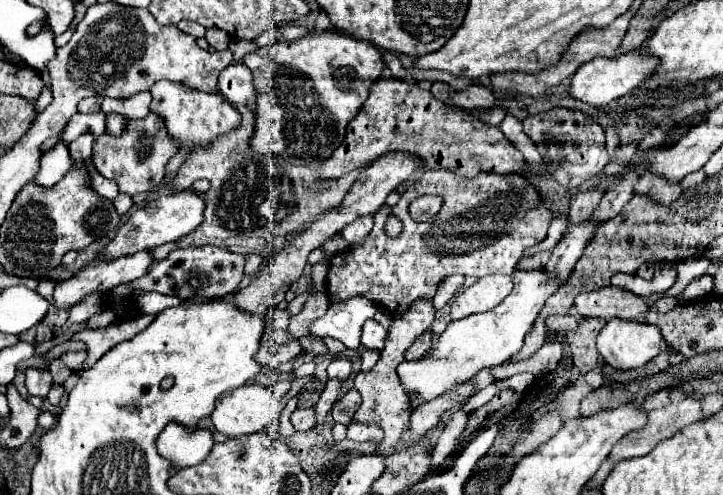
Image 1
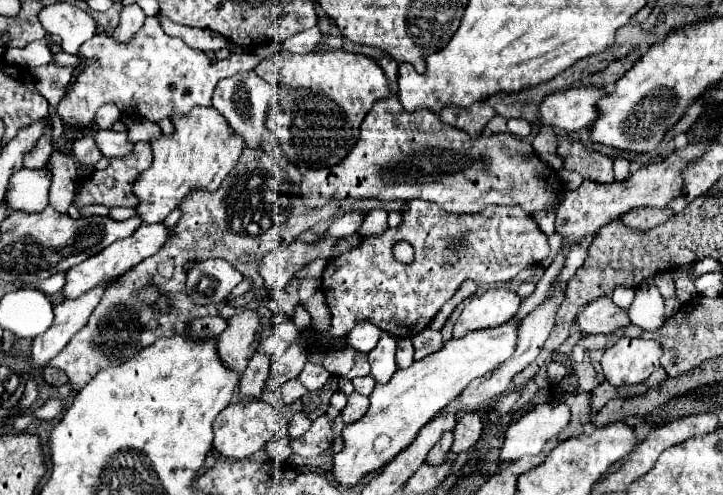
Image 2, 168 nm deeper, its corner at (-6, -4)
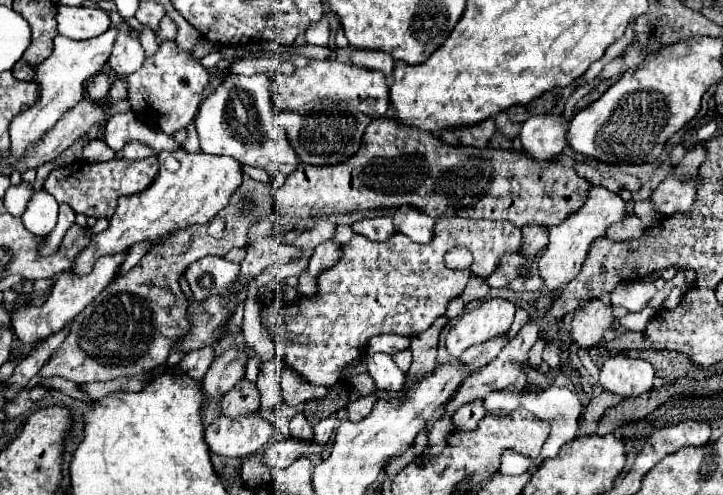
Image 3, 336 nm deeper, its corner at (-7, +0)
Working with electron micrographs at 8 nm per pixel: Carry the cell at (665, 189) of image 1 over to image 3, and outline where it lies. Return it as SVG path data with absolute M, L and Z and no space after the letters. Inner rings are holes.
M626 215L622 221L608 227L606 237L614 241L626 241L626 239L638 239L644 233L644 225L638 215Z

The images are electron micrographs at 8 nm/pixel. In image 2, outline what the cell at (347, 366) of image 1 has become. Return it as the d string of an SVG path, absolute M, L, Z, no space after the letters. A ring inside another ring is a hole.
M337 391L333 397L331 397L331 405L327 409L327 417L329 421L333 421L337 417L337 413L345 407L345 401L347 401L347 395L343 391Z

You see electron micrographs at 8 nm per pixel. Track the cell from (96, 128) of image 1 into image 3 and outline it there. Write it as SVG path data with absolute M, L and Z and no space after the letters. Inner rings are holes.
M128 141L128 143L122 147L120 153L122 153L124 159L144 159L144 157L154 155L150 147L146 147L146 145L138 143L138 141Z

